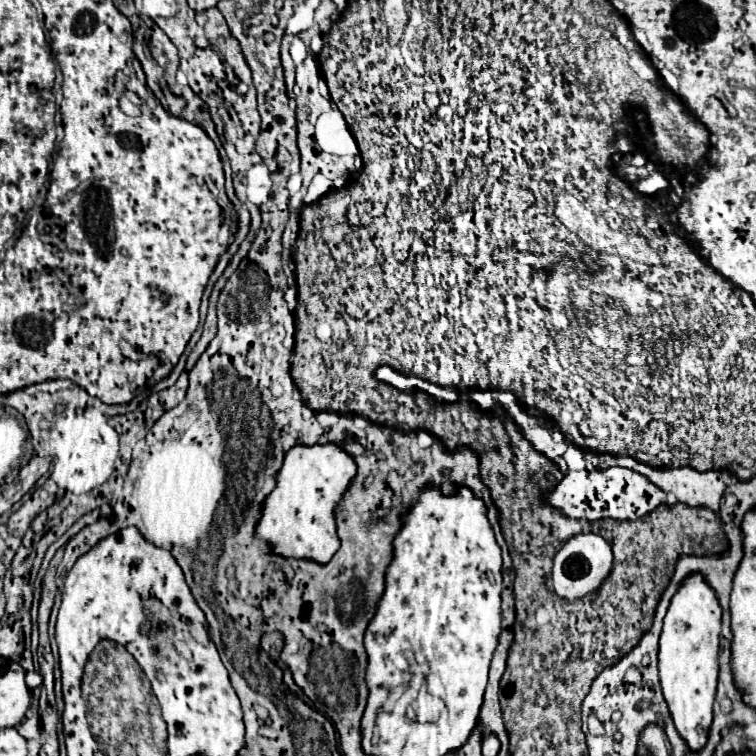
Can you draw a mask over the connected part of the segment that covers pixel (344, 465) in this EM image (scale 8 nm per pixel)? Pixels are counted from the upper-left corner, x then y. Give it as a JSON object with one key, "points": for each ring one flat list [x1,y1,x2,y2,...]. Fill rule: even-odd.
{"points":[[333,442,313,446,295,444,285,452,283,464,275,474,275,488,261,504,255,538,267,542,271,552,277,556,327,564,341,548,337,528,333,534,333,512,355,474,357,464,341,446]]}

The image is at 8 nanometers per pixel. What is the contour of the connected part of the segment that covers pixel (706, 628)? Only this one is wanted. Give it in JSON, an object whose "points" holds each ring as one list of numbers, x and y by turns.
{"points":[[689,574,673,596,663,620,659,640,659,676,665,702,671,710,677,732,687,740,691,750,701,750,713,720,713,700,717,688,717,650,721,632,721,606,713,588,701,574]]}

